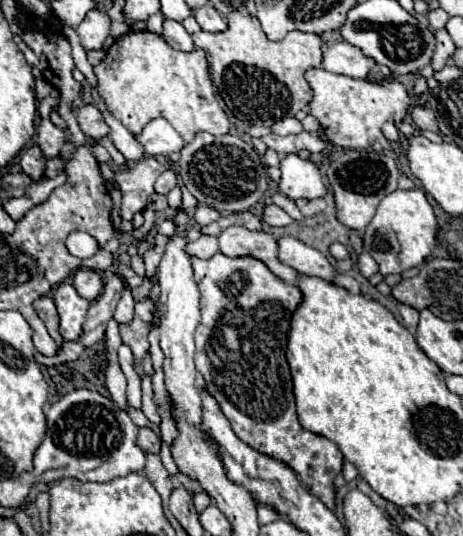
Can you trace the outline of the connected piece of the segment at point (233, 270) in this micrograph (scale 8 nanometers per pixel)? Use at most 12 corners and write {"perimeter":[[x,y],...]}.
{"perimeter":[[250,257],[192,259],[196,369],[234,433],[328,509],[336,443],[296,417],[302,293]]}

